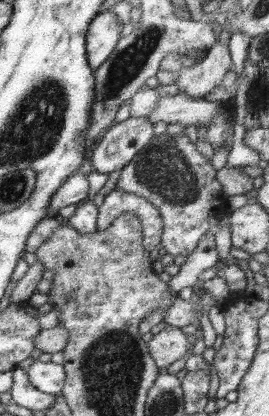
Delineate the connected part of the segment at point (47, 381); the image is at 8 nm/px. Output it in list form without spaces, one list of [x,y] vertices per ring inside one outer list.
[[[36,360],[26,370],[33,387],[50,395],[59,394],[66,381],[66,373],[61,364]]]

